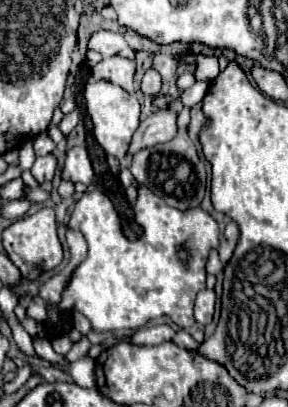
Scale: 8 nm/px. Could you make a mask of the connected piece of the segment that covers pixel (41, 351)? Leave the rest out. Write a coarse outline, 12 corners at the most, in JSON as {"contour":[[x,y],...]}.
{"contour":[[45,336],[33,340],[35,352],[47,362],[67,364]]}

